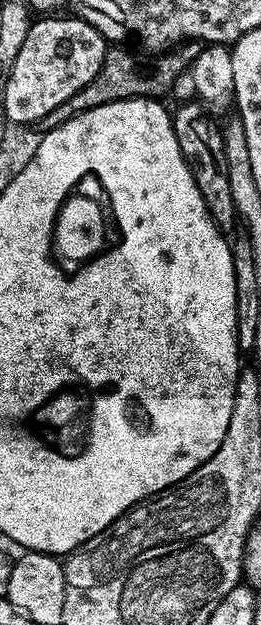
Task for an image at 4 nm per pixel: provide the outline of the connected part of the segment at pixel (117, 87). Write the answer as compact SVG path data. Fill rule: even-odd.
M185 43L172 51L162 52L160 55L146 56L146 61L140 65L125 47L109 47L105 51L105 62L101 64L101 70L90 85L80 89L75 95L71 95L59 108L42 117L39 125L42 130L48 131L62 125L68 117L79 115L88 109L94 109L100 105L106 105L112 101L126 101L132 97L164 98L164 93L173 89L173 84L192 66L193 61L201 53L202 46L197 43ZM126 49L126 50L125 50Z

